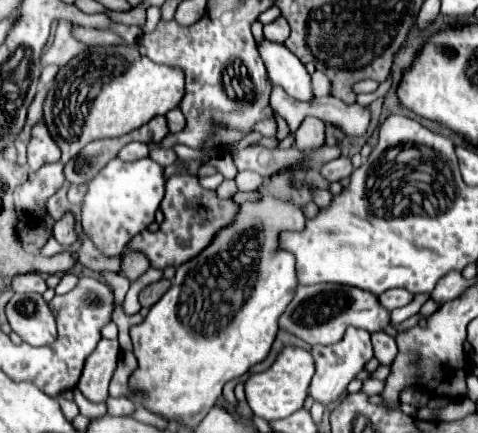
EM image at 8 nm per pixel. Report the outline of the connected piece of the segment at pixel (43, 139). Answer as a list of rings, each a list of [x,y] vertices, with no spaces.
[[[42,119],[32,127],[32,141],[28,145],[30,169],[36,171],[44,163],[54,163],[58,159],[60,159],[60,147],[56,147],[56,141],[48,135],[48,127]]]

